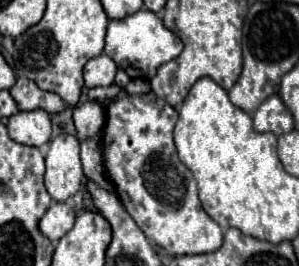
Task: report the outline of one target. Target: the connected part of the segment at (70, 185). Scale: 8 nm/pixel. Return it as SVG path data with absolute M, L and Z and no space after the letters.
M60 134L50 142L46 154L44 184L54 202L66 202L74 196L82 182L80 166L80 142L76 136Z

